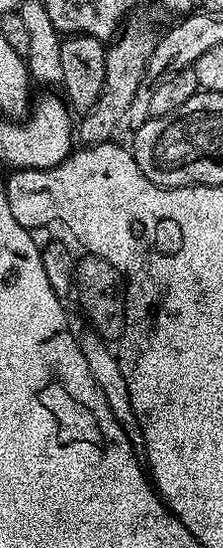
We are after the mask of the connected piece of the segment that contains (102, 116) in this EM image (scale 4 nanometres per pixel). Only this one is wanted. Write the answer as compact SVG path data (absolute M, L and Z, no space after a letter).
M144 20L127 21L126 27L107 45L106 48L106 82L102 86L102 94L98 102L89 112L83 113L78 120L78 140L81 145L106 144L125 123L130 102L134 102L134 94L138 94L138 86L144 77L146 66L150 62L150 54L154 54L158 31L152 24Z

